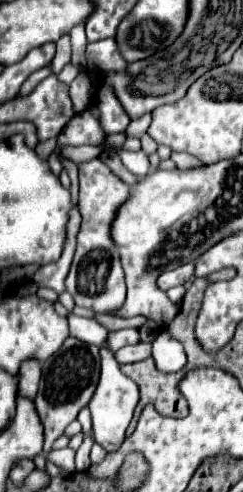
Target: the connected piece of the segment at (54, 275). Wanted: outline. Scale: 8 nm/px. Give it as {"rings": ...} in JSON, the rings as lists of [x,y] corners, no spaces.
{"rings":[[[77,207],[71,209],[69,215],[67,237],[61,259],[59,259],[57,263],[51,263],[51,265],[41,267],[41,269],[33,275],[33,283],[35,283],[37,287],[49,287],[49,289],[55,289],[57,293],[63,293],[63,291],[65,291],[65,277],[67,277],[67,273],[69,273],[71,261],[73,261],[73,255],[75,255],[76,236],[82,220]]]}

